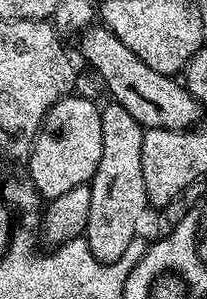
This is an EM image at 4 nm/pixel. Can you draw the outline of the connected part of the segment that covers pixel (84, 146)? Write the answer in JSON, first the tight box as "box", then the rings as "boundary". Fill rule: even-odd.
{"box":[28,93,100,201],"boundary":[[[71,93],[50,106],[50,112],[42,120],[42,129],[30,149],[28,178],[34,183],[39,196],[49,201],[76,189],[76,185],[89,183],[100,165],[100,117],[99,104]]]}

